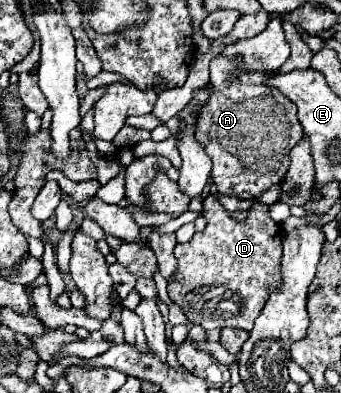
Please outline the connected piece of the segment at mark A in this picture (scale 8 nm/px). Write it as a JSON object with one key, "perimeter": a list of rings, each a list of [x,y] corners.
{"perimeter":[[[224,54],[210,62],[210,84],[212,98],[202,108],[202,118],[198,120],[198,140],[214,162],[212,178],[220,194],[236,196],[240,200],[250,200],[266,192],[270,186],[280,184],[290,166],[290,150],[302,138],[302,124],[296,118],[294,102],[282,96],[276,88],[266,86],[266,76],[262,72],[248,72],[228,60]]]}

